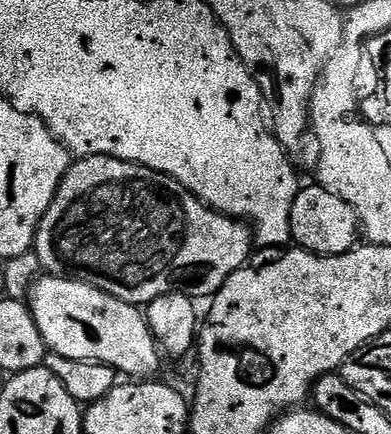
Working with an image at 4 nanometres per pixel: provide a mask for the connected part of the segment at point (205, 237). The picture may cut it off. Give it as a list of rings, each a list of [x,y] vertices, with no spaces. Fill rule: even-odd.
[[[83,157],[64,175],[34,236],[33,252],[47,274],[72,277],[95,285],[129,305],[145,307],[160,295],[185,293],[195,299],[213,298],[222,284],[243,268],[250,257],[252,229],[247,222],[226,217],[194,197],[176,179],[115,157]]]

